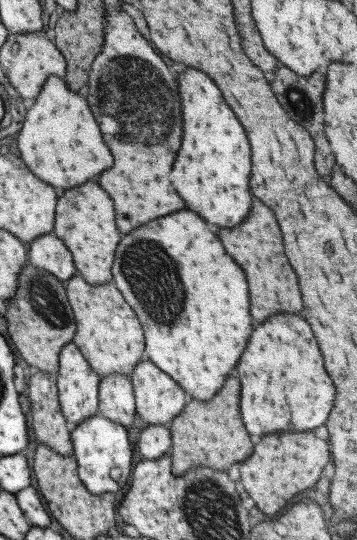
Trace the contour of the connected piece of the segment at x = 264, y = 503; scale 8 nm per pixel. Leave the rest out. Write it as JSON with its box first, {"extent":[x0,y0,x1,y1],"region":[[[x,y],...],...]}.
{"extent":[239,431,327,517],"region":[[[313,431],[273,432],[263,435],[255,443],[253,453],[239,463],[239,479],[259,511],[272,517],[295,493],[313,487],[325,463],[327,443],[317,439]]]}

